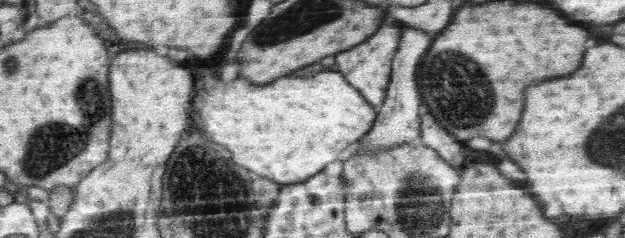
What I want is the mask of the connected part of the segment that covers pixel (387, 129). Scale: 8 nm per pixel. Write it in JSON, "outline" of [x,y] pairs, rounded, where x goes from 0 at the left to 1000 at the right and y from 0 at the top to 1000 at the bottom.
{"outline":[[[653,109],[648,126],[648,160],[642,160],[642,210],[635,210],[634,239],[627,256],[627,324],[621,357],[619,412],[610,454],[600,462],[600,525],[576,580],[578,613],[571,643],[634,618],[672,571],[672,471],[677,454],[674,454],[674,403],[667,378],[666,311],[670,298],[674,235],[680,227],[680,210],[693,168],[696,168],[693,143],[683,143],[666,113]]]}

